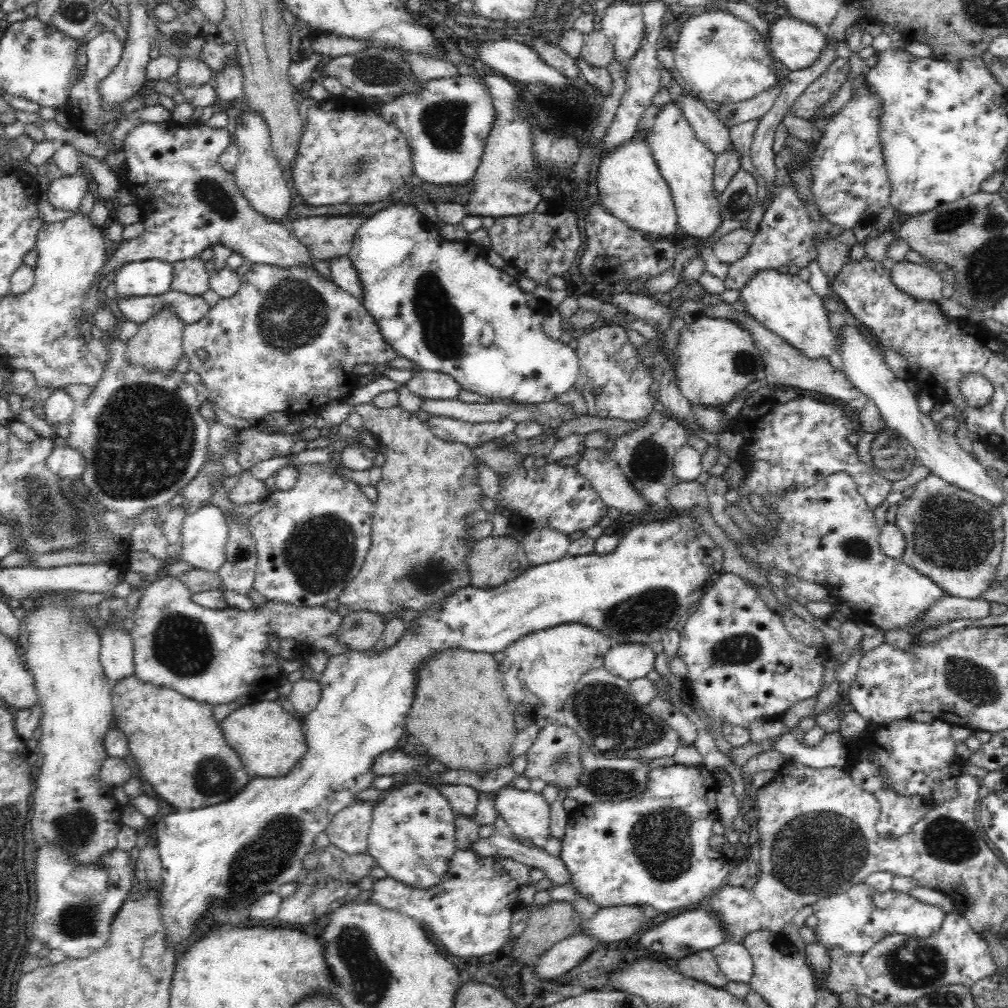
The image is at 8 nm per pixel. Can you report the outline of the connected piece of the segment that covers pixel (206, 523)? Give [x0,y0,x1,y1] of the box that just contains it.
[179,503,227,571]

